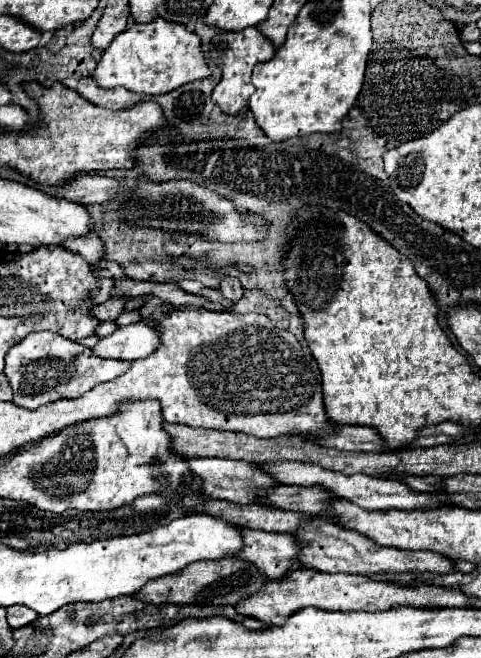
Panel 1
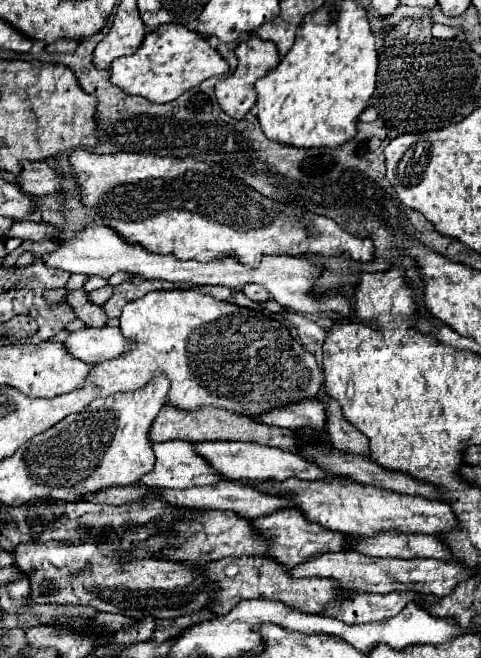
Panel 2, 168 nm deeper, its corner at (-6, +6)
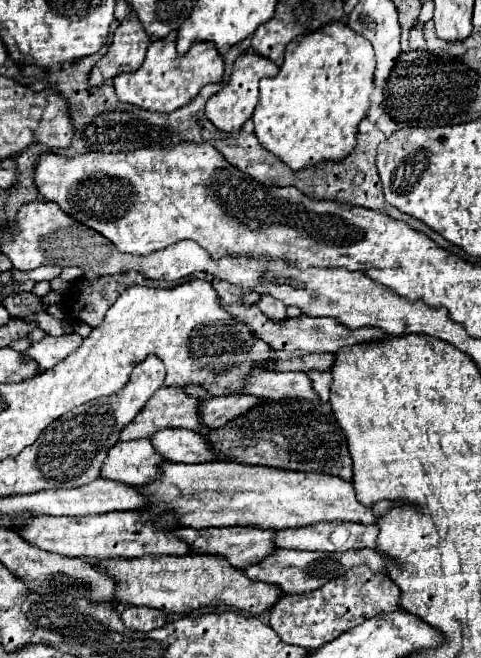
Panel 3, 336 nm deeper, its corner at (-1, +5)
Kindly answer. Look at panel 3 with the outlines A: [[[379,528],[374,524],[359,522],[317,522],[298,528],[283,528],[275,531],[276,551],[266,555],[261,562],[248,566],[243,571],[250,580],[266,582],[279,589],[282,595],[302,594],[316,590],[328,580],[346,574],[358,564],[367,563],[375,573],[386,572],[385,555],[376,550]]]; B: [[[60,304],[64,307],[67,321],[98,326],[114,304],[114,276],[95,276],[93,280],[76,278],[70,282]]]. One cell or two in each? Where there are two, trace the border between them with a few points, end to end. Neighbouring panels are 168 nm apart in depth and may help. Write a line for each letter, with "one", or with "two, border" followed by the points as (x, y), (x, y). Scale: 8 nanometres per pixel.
A: two, border (277, 549), (291, 548), (331, 552), (348, 549), (375, 549)
B: one

